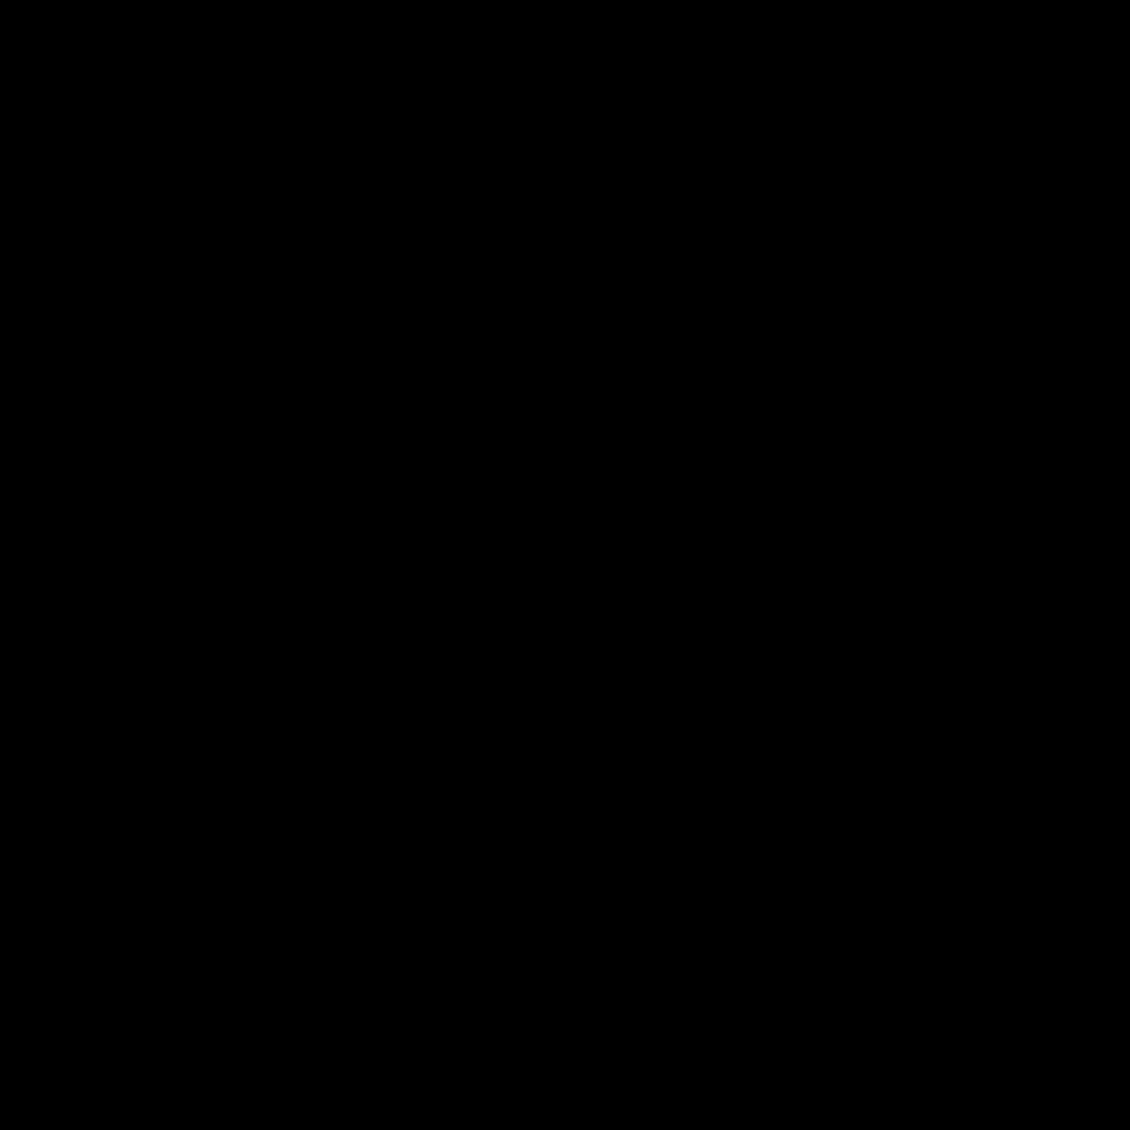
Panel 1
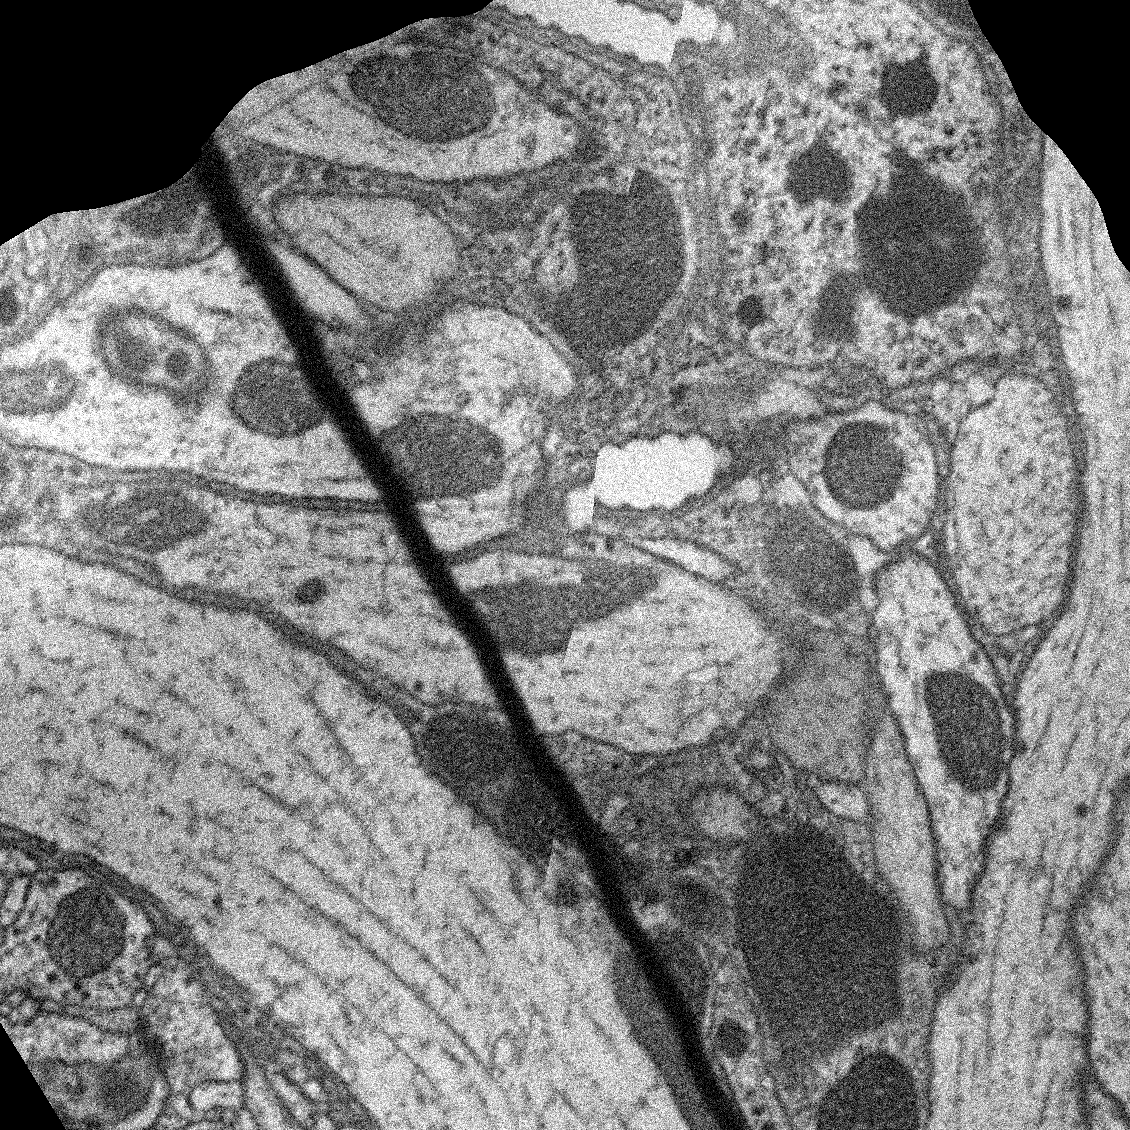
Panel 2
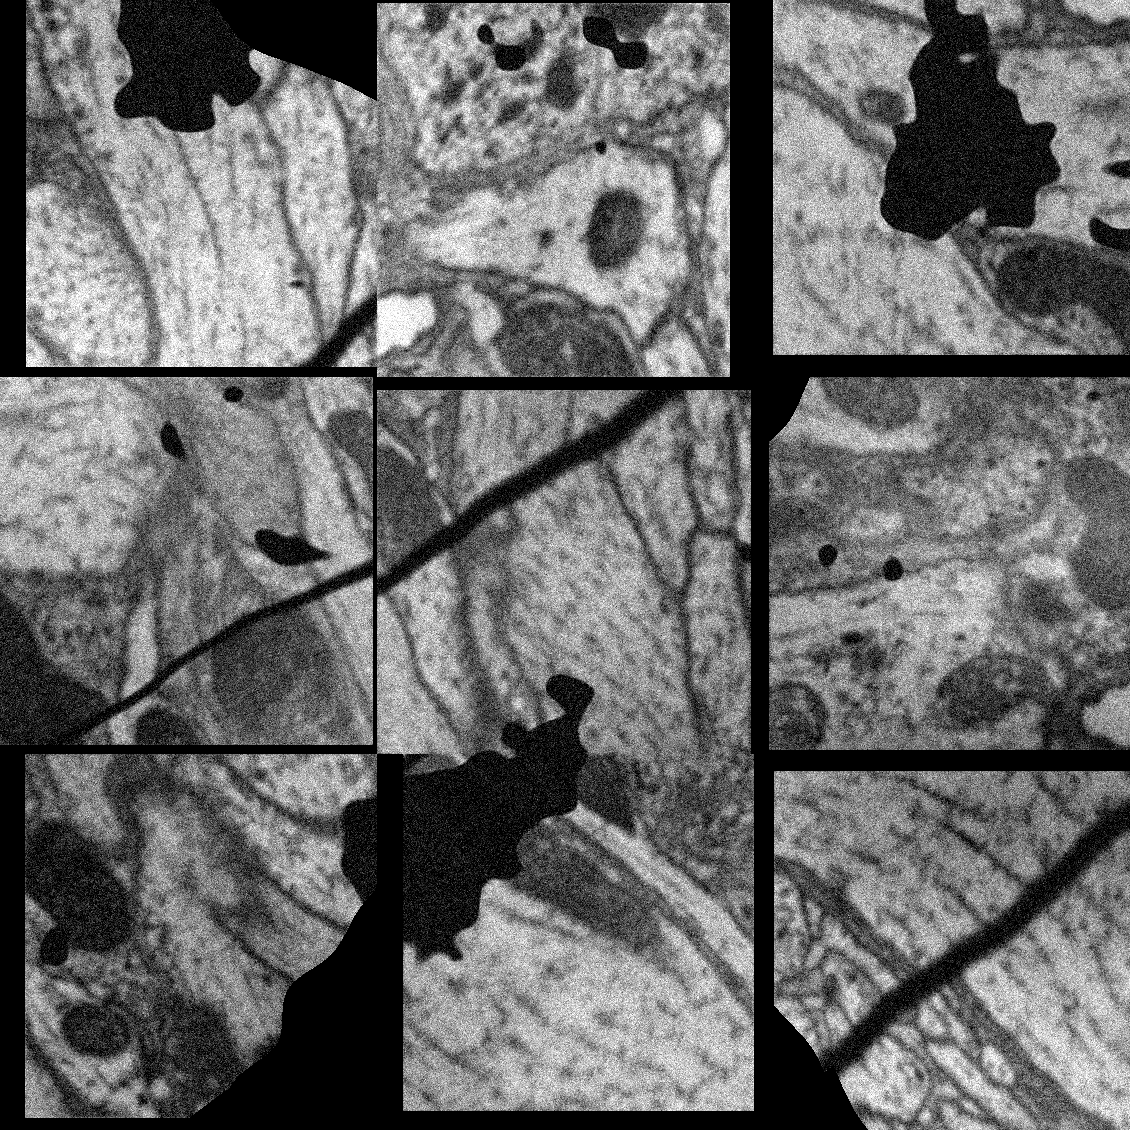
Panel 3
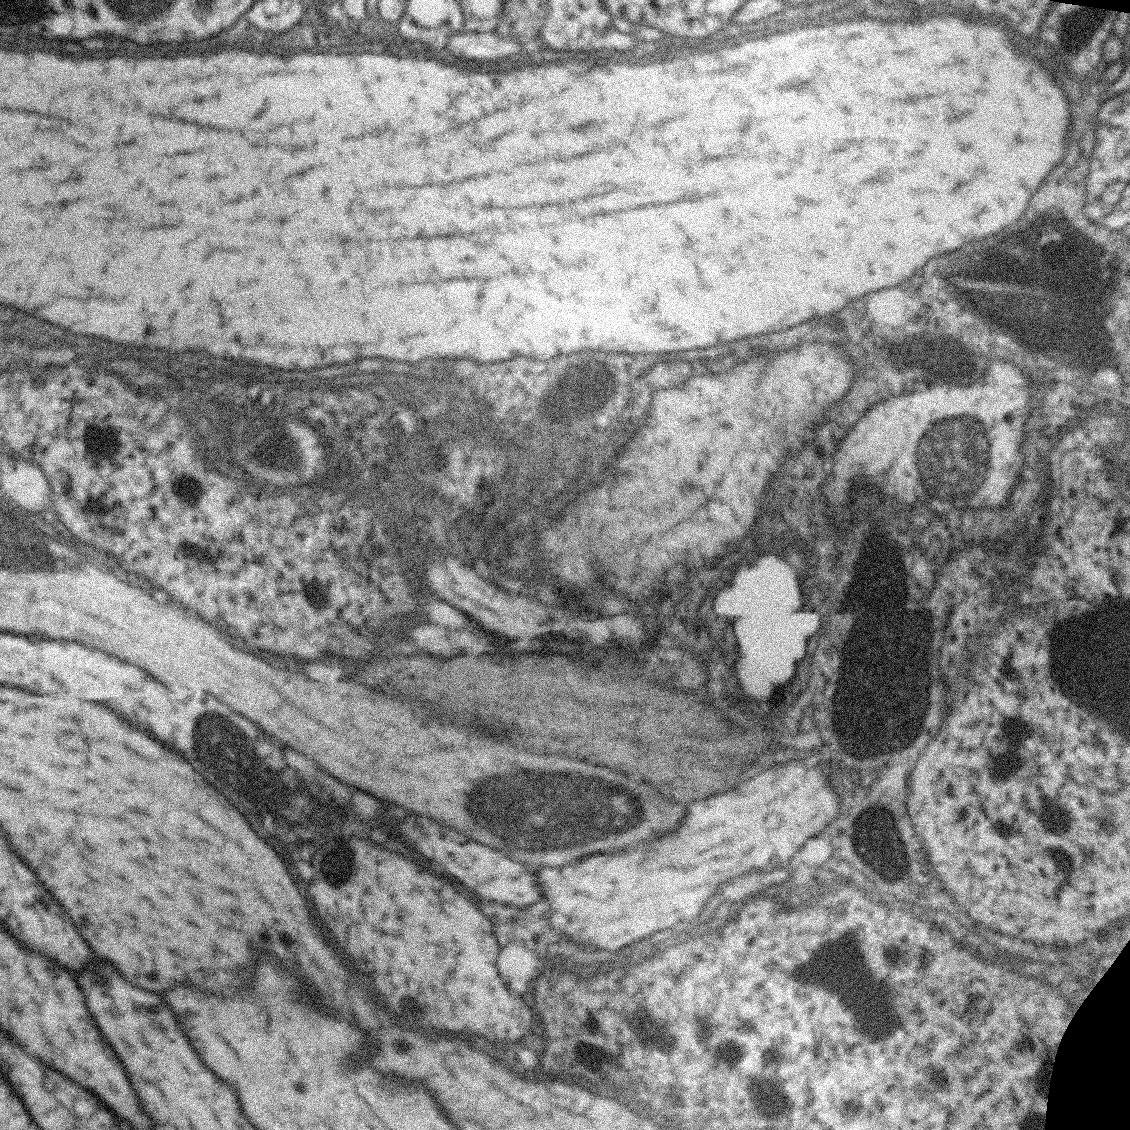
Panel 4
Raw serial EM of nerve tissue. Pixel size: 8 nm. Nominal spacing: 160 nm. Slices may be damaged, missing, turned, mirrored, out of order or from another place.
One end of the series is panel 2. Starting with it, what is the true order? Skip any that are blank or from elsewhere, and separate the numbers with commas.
2, 3, 4

